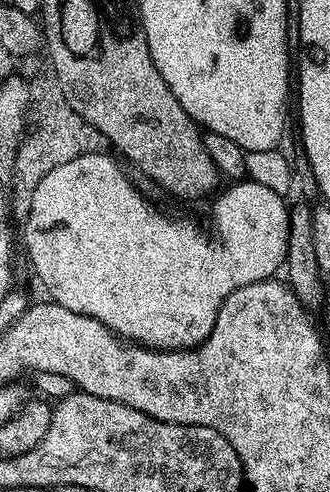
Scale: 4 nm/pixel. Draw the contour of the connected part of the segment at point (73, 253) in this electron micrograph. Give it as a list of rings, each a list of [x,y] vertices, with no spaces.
[[[82,155],[81,158],[73,158],[69,162],[61,162],[61,166],[53,166],[41,182],[37,182],[37,188],[32,194],[32,205],[25,213],[27,220],[23,224],[23,244],[27,247],[27,256],[35,267],[35,276],[47,287],[47,292],[54,303],[65,306],[65,310],[73,310],[77,314],[85,314],[89,318],[97,318],[110,332],[123,337],[132,344],[141,344],[144,348],[157,348],[170,350],[173,348],[195,348],[209,336],[213,326],[217,322],[219,307],[225,297],[235,288],[246,284],[252,284],[258,280],[269,280],[276,275],[279,267],[284,267],[283,259],[287,256],[287,243],[291,240],[291,216],[287,213],[289,204],[284,197],[279,196],[269,186],[261,186],[250,178],[244,178],[238,182],[228,183],[214,197],[211,204],[211,232],[202,232],[191,220],[178,220],[175,216],[166,216],[155,204],[150,204],[148,197],[135,187],[135,181],[129,175],[126,176],[123,164],[112,163],[111,160],[103,160],[103,156]]]

